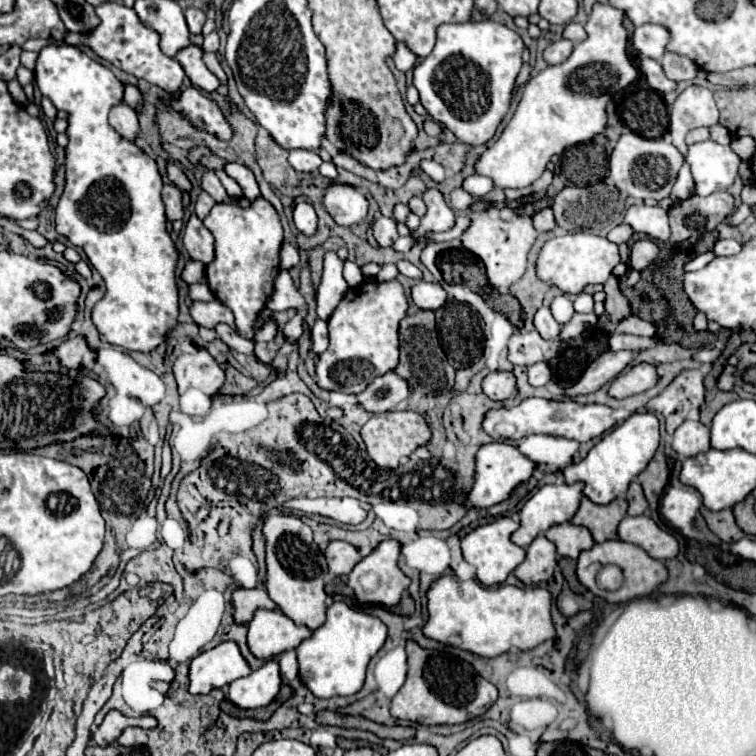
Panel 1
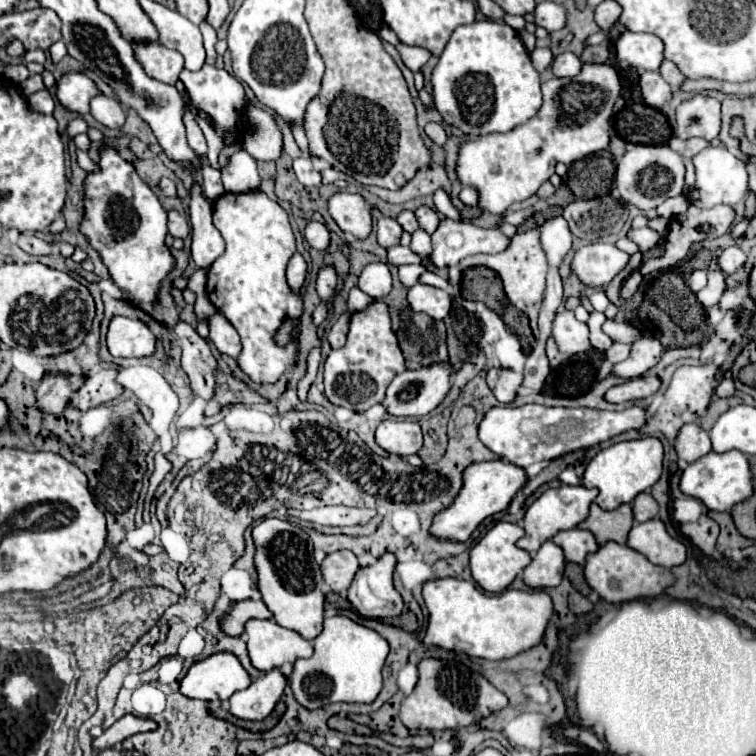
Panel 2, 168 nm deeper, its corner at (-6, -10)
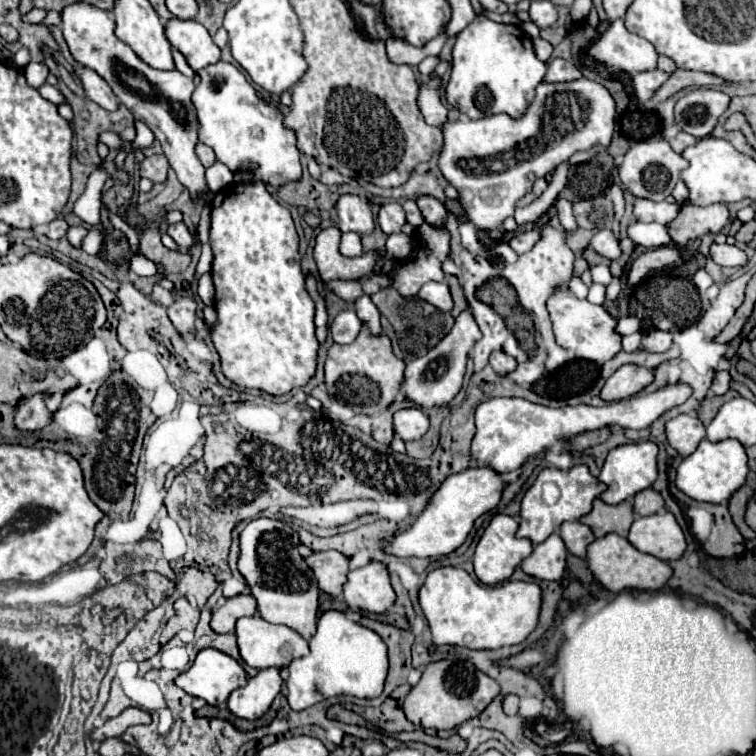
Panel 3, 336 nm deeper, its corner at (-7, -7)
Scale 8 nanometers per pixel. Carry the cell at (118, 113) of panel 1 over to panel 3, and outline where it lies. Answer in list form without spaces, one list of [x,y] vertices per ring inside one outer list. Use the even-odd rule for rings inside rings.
[[[81,67],[81,69],[77,71],[77,75],[79,75],[79,79],[81,79],[81,85],[83,85],[85,95],[87,95],[91,101],[95,101],[97,105],[101,105],[101,107],[107,109],[107,111],[117,111],[117,109],[119,109],[119,101],[117,101],[117,97],[113,95],[111,87],[109,87],[95,71],[91,71],[91,69],[87,69],[87,67]]]

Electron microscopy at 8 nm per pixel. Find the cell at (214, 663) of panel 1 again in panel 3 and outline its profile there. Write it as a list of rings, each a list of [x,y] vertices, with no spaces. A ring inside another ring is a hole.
[[[203,649],[197,653],[189,671],[175,679],[177,687],[193,697],[205,699],[209,705],[223,707],[231,691],[247,683],[245,669],[219,649]]]

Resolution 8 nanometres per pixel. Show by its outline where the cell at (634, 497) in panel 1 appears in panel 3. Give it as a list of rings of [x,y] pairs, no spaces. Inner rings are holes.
[[[645,489],[635,495],[633,509],[637,515],[653,515],[663,509],[663,497],[655,489]]]

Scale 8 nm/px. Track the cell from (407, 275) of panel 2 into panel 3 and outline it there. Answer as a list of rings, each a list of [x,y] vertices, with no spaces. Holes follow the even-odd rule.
[[[533,229],[533,231],[525,231],[525,233],[517,233],[515,237],[511,237],[509,241],[507,241],[507,245],[513,249],[513,251],[517,251],[517,253],[525,253],[525,251],[529,251],[533,245],[535,245],[535,241],[539,239],[539,229]]]

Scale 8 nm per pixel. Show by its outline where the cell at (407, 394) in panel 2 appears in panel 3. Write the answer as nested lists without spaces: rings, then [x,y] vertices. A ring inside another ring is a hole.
[[[467,309],[455,319],[451,333],[445,339],[441,339],[441,343],[437,347],[433,347],[425,357],[419,357],[407,365],[405,379],[401,383],[401,391],[403,391],[405,399],[423,409],[447,405],[459,393],[459,389],[463,385],[469,345],[473,347],[477,339],[481,339],[481,331],[473,319],[471,309]]]

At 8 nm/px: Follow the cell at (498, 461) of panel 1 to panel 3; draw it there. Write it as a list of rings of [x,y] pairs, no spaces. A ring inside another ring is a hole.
[[[469,467],[461,473],[449,475],[441,489],[431,497],[427,509],[409,525],[409,529],[397,535],[385,551],[397,557],[439,557],[453,553],[465,543],[475,519],[499,505],[503,487],[505,483],[501,475],[491,467]]]

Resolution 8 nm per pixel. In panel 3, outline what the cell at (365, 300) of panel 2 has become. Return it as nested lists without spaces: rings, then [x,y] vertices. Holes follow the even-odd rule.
[[[361,295],[357,301],[355,301],[355,313],[361,321],[365,321],[371,329],[371,333],[381,333],[381,323],[379,323],[379,309],[375,307],[375,303],[371,301],[369,295]]]

